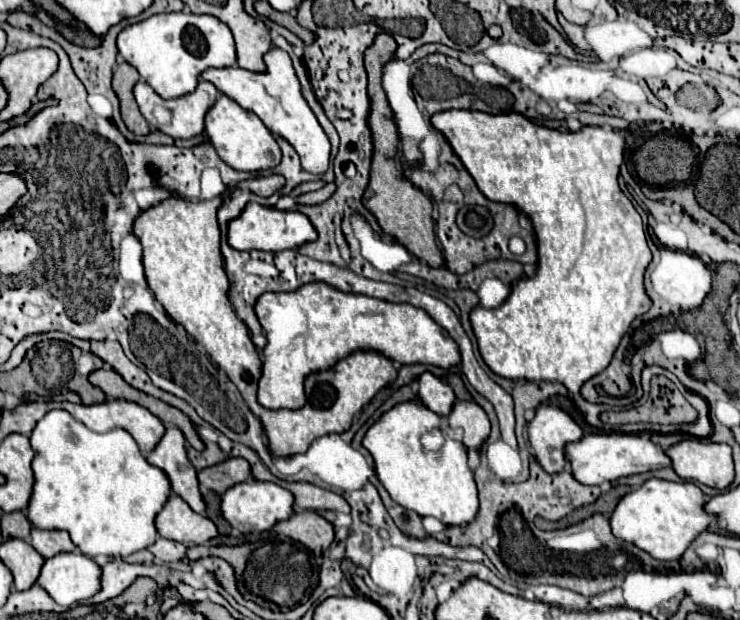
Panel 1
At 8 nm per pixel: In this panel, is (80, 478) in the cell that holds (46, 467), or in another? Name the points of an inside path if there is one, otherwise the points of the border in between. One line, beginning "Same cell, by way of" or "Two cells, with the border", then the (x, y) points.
Same cell, by way of (63, 476)

